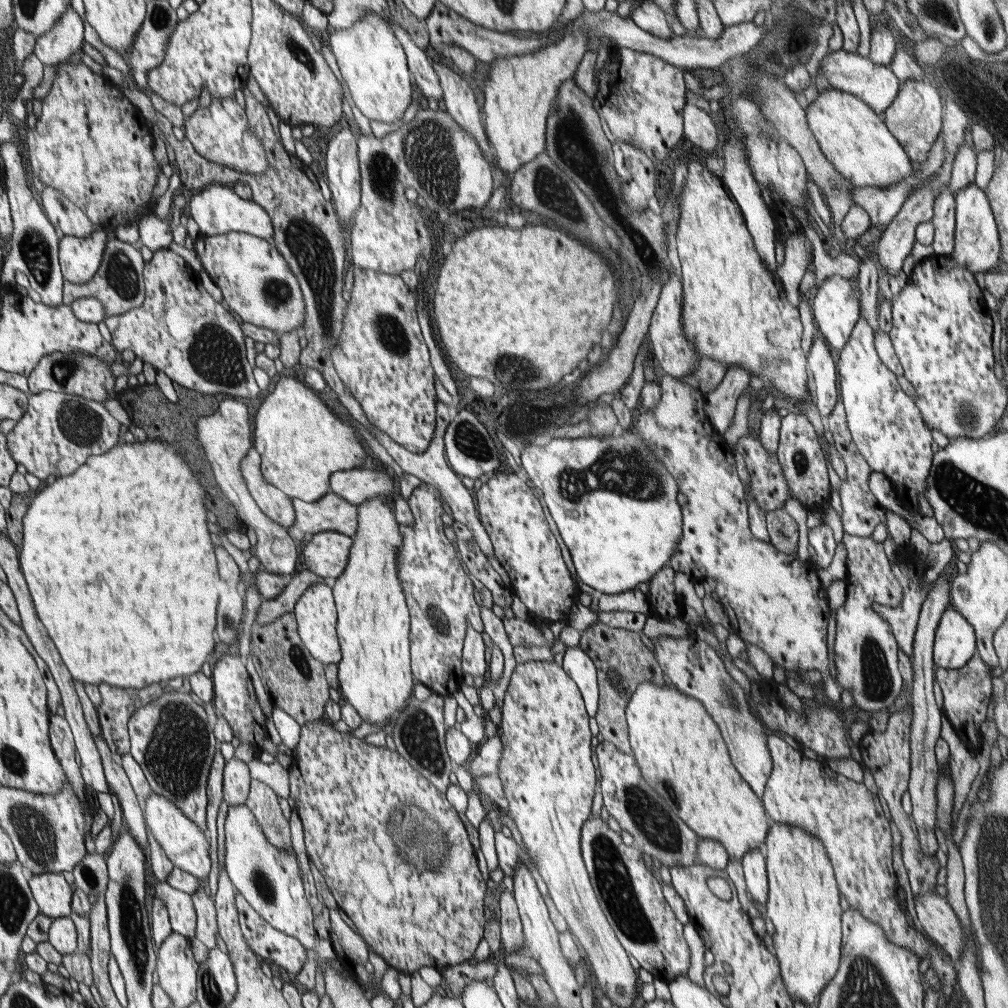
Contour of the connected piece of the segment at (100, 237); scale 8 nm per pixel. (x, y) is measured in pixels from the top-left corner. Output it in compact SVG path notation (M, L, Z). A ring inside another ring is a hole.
M95 226L95 230L85 238L69 234L59 238L57 262L63 280L77 284L89 282L95 276L95 270L99 270L99 262L103 262L103 252L107 248L105 240L107 234L103 232L103 226Z

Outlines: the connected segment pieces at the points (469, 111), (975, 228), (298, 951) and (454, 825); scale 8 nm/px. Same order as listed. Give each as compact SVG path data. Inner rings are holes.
M433 62L433 70L439 76L439 84L443 88L443 108L445 112L467 132L471 138L475 138L485 162L493 168L493 156L495 150L491 148L485 130L479 124L479 106L473 100L473 92L469 90L467 82L459 78L459 72L451 72L447 66Z
M973 184L953 194L955 198L955 228L953 228L953 252L947 256L953 260L959 268L967 270L969 274L977 272L989 272L1001 268L1001 242L999 242L999 230L991 212L991 206L987 202L987 196L983 190L975 188Z
M241 894L235 896L235 906L239 906L239 926L243 928L243 938L247 938L251 950L261 958L273 960L275 966L285 968L291 976L297 976L305 962L305 946L297 938L267 924Z
M321 718L321 720L307 722L301 726L301 736L299 736L299 744L295 748L295 758L289 766L289 794L293 798L293 808L301 822L307 858L315 864L315 868L323 876L339 910L343 910L351 918L353 926L357 928L357 934L363 936L367 946L371 946L373 952L379 954L387 966L399 970L399 972L413 974L421 966L433 966L435 970L443 970L445 966L473 962L473 950L481 942L481 932L483 932L483 924L485 924L483 898L485 898L487 890L485 890L485 880L483 880L481 868L475 862L475 850L467 840L467 822L463 822L463 818L459 818L459 812L451 806L445 792L439 792L439 788L435 788L435 784L431 784L419 772L415 772L415 768L411 768L411 764L407 764L407 760L403 760L403 756L399 756L399 752L389 750L387 746L383 746L383 748L373 746L367 740L353 738L351 734L341 734L341 732L333 730L331 722L325 722L325 718ZM393 844L399 848L403 858L395 854Z

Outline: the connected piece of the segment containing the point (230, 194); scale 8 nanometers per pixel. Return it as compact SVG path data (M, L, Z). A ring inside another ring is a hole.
M207 184L205 188L199 188L197 192L193 190L187 200L185 214L195 220L195 224L199 226L199 232L203 236L217 236L217 234L227 234L233 230L247 232L247 234L253 234L253 236L259 236L265 240L271 240L271 236L273 236L273 224L271 224L271 218L267 216L267 212L257 202L245 200L239 194L235 194L231 186Z

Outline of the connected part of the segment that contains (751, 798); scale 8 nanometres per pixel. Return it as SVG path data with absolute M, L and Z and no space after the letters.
M643 682L635 688L627 702L625 720L629 726L631 756L635 756L643 780L665 800L665 804L669 804L677 818L681 818L701 840L719 842L727 850L729 860L739 862L747 852L763 850L763 842L769 832L763 802L731 766L721 732L699 700L665 684L653 686Z

